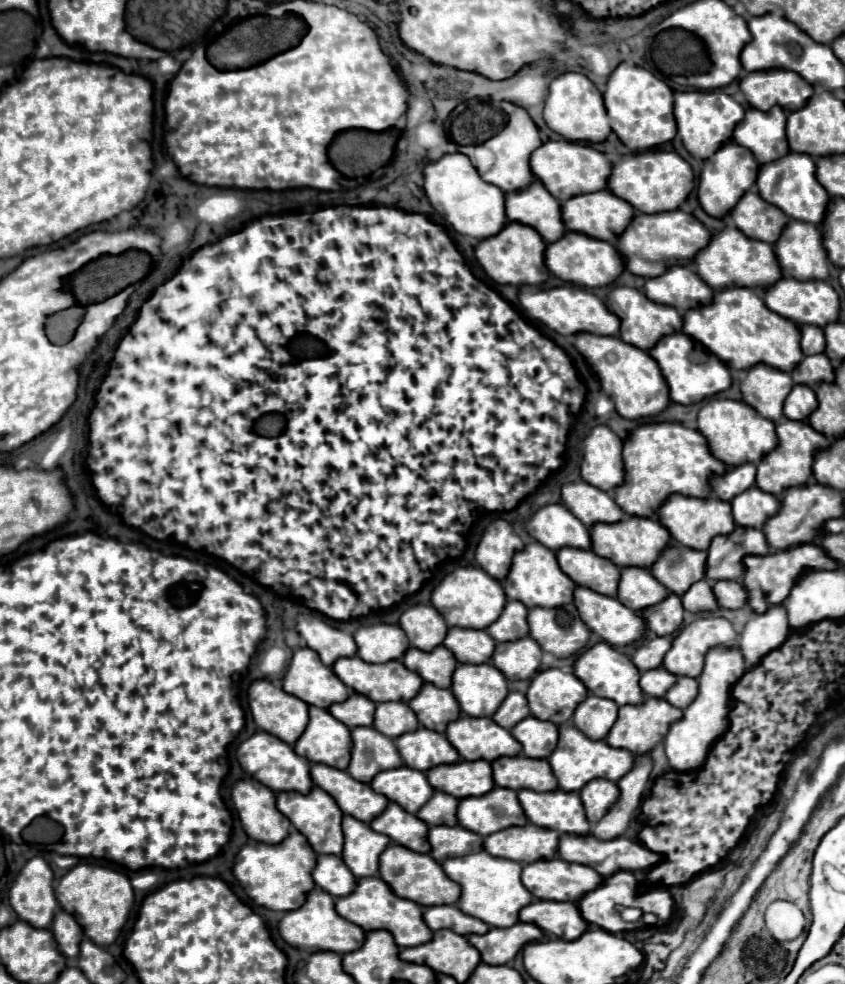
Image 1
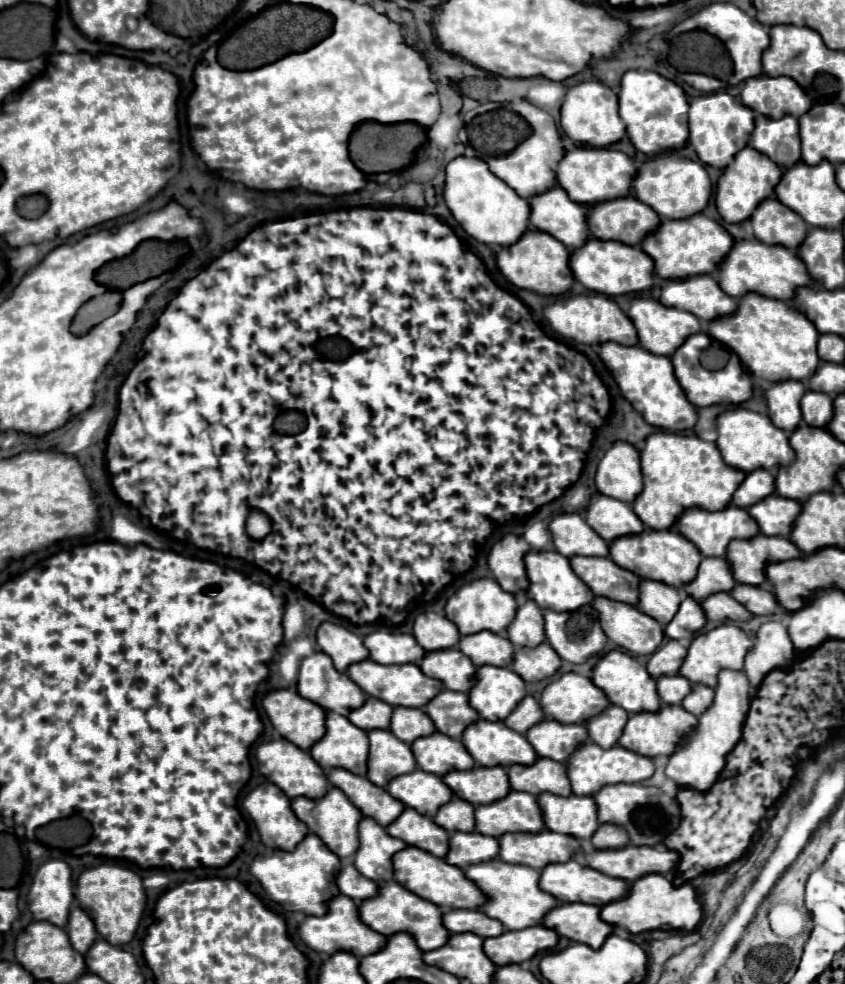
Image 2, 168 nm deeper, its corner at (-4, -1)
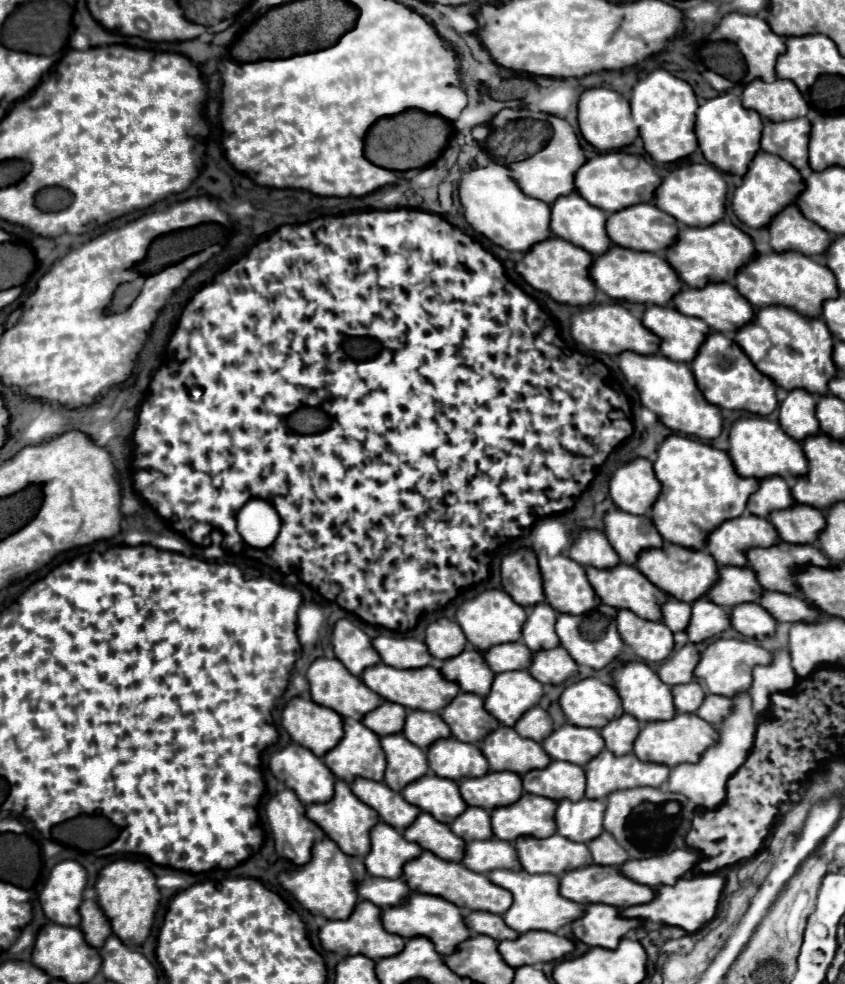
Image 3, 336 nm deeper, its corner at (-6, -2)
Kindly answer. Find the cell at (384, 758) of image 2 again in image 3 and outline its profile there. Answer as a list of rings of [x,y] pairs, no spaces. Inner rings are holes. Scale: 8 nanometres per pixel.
[[[388,734],[380,738],[382,750],[386,754],[386,774],[384,782],[402,792],[406,784],[418,780],[428,772],[428,762],[424,750],[414,746],[412,742],[404,740],[402,734]]]

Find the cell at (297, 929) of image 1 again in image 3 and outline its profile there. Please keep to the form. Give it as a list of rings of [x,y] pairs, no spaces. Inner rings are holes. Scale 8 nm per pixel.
[[[358,900],[350,918],[346,920],[328,920],[320,930],[318,938],[324,950],[336,952],[340,956],[352,956],[352,954],[362,954],[370,960],[380,960],[386,956],[394,956],[404,948],[404,940],[400,936],[392,936],[380,928],[380,908],[374,906],[368,900]]]

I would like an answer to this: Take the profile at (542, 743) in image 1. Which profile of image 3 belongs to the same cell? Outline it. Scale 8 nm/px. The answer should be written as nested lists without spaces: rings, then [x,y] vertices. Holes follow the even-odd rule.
[[[562,724],[548,738],[542,740],[542,748],[554,760],[584,766],[588,760],[592,760],[592,756],[596,756],[604,748],[604,740],[594,728]]]

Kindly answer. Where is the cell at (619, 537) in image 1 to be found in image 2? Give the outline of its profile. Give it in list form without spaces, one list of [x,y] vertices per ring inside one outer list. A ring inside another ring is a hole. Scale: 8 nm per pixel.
[[[646,529],[642,535],[628,535],[612,541],[610,559],[642,579],[654,579],[660,583],[670,583],[670,587],[682,587],[682,583],[690,583],[690,579],[694,579],[698,573],[702,553],[684,535],[678,535],[678,531]]]

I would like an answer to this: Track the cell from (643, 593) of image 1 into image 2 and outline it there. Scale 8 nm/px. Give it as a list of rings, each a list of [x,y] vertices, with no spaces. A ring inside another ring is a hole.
[[[642,581],[640,583],[640,603],[638,609],[662,625],[674,619],[674,611],[678,611],[678,603],[682,603],[684,593],[676,591],[658,581]]]

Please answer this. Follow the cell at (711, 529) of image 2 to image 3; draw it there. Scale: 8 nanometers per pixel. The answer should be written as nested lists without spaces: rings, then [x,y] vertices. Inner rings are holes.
[[[742,514],[738,518],[722,522],[706,538],[706,550],[718,564],[746,566],[744,552],[752,546],[776,544],[778,534],[774,526],[760,516]]]

